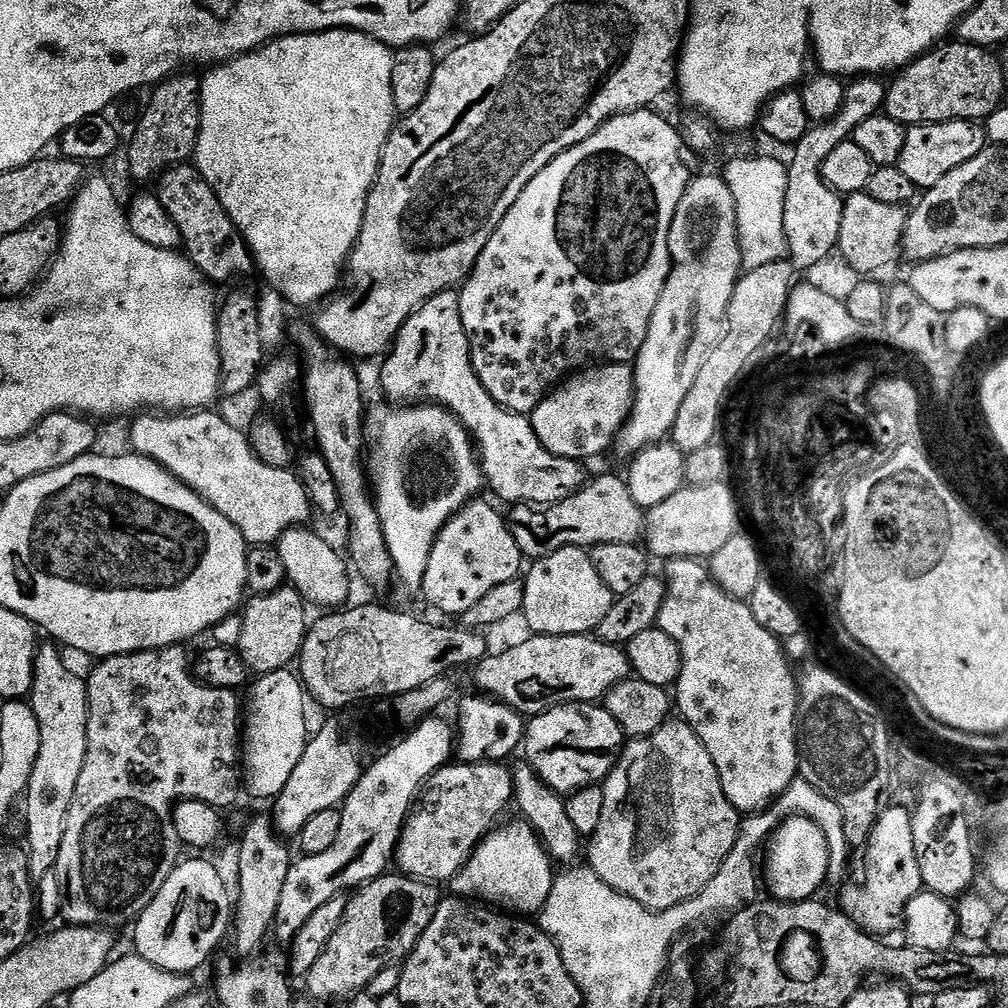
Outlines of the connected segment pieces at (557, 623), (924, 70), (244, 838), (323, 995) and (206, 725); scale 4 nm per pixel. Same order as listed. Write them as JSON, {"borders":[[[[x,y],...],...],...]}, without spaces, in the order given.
{"borders":[[[[562,548],[533,559],[523,577],[524,614],[537,636],[583,636],[595,633],[613,602],[612,591],[598,578],[582,548]]],[[[944,42],[925,52],[923,56],[913,60],[906,68],[899,69],[893,84],[887,85],[884,93],[883,111],[900,124],[937,124],[951,120],[987,121],[988,115],[1005,103],[1004,100],[1004,68],[995,55],[995,51],[979,48],[963,42]]],[[[271,815],[256,816],[244,828],[240,836],[240,857],[236,868],[240,871],[240,897],[234,900],[234,927],[230,932],[230,944],[236,947],[240,958],[248,958],[273,931],[278,910],[278,898],[282,898],[282,886],[286,886],[286,874],[290,874],[294,856],[288,853]]],[[[385,874],[377,880],[371,880],[363,885],[355,893],[353,900],[349,899],[345,906],[344,916],[340,925],[334,930],[325,949],[320,952],[320,957],[314,962],[314,966],[306,973],[308,979],[308,992],[316,1000],[328,1004],[331,1000],[347,1001],[349,998],[363,993],[368,984],[377,977],[380,970],[386,967],[399,965],[414,950],[418,938],[426,930],[426,926],[432,917],[438,903],[438,895],[431,883],[423,880],[414,880],[411,876],[403,874]]],[[[173,646],[171,648],[151,648],[145,652],[131,652],[125,656],[110,656],[99,661],[100,664],[92,672],[92,677],[87,677],[88,685],[88,745],[86,746],[86,760],[82,762],[82,772],[78,774],[78,786],[74,790],[74,798],[70,802],[70,810],[66,814],[66,826],[62,834],[62,844],[58,850],[58,858],[56,859],[55,873],[60,883],[60,890],[63,893],[60,910],[65,920],[69,925],[78,928],[99,928],[101,926],[113,926],[112,924],[124,924],[135,921],[141,912],[146,910],[146,906],[150,906],[150,902],[154,902],[154,898],[158,894],[158,890],[162,890],[162,886],[166,882],[166,878],[172,873],[178,861],[181,859],[180,851],[182,845],[180,843],[180,835],[172,821],[172,810],[174,805],[181,800],[201,800],[207,804],[215,806],[217,809],[224,810],[227,804],[232,804],[236,800],[236,795],[242,792],[242,700],[233,689],[230,688],[215,688],[212,685],[204,684],[203,681],[196,678],[194,675],[193,665],[188,664],[187,647]]]]}

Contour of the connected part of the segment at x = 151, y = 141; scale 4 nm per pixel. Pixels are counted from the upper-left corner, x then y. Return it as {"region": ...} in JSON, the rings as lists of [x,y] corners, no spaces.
{"region":[[[173,74],[173,75],[169,76],[167,80],[161,80],[159,84],[155,85],[155,87],[153,87],[151,89],[152,97],[149,98],[148,105],[145,106],[144,113],[141,114],[140,121],[138,121],[137,124],[136,124],[136,133],[133,134],[132,141],[130,141],[129,144],[128,144],[128,141],[127,141],[126,150],[127,150],[127,146],[128,146],[128,172],[136,180],[152,180],[152,181],[155,181],[157,179],[157,177],[159,177],[160,173],[164,171],[164,169],[174,168],[174,167],[176,167],[177,164],[183,164],[185,162],[191,161],[193,159],[193,156],[194,156],[194,153],[195,153],[195,150],[196,150],[196,139],[198,138],[198,130],[200,129],[200,85],[201,85],[201,81],[199,79],[195,80],[195,78],[192,77],[192,76],[184,76],[184,75],[185,74]]]}

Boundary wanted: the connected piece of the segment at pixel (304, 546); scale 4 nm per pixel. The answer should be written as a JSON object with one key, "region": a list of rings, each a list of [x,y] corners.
{"region":[[[293,526],[283,532],[274,547],[278,558],[282,558],[282,566],[288,575],[287,583],[300,593],[300,597],[309,605],[317,604],[320,610],[336,610],[347,605],[349,565],[345,557],[332,549],[328,540],[323,540],[308,526]]]}

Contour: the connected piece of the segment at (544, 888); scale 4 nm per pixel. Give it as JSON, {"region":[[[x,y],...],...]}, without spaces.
{"region":[[[516,818],[513,824],[503,824],[493,828],[480,841],[480,845],[472,851],[471,858],[464,863],[460,872],[452,877],[450,881],[451,891],[455,895],[471,898],[477,902],[487,902],[489,905],[499,906],[501,909],[511,910],[516,914],[539,913],[552,889],[554,861],[544,849],[540,839],[537,838],[535,830],[525,820]]]}

